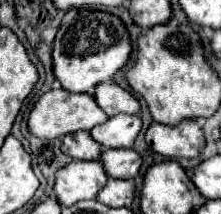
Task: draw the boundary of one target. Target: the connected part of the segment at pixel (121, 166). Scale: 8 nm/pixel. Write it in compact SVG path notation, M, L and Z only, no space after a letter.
M105 149L101 153L101 161L105 165L107 175L115 179L133 179L143 165L143 157L133 149Z

